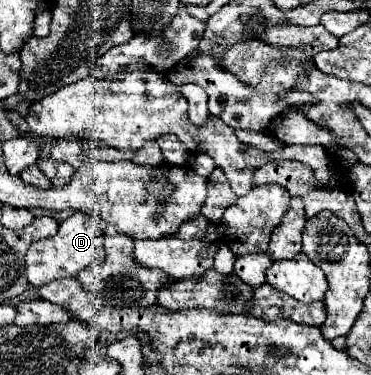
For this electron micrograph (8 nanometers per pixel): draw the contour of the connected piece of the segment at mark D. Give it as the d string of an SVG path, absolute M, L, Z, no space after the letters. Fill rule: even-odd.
M75 212L73 216L69 216L67 220L61 222L59 232L55 236L37 240L37 242L33 242L33 246L29 246L29 252L25 258L25 262L27 262L25 276L27 276L29 284L45 286L57 278L73 278L83 266L103 262L103 260L105 260L105 250L103 250L101 228L85 212Z

